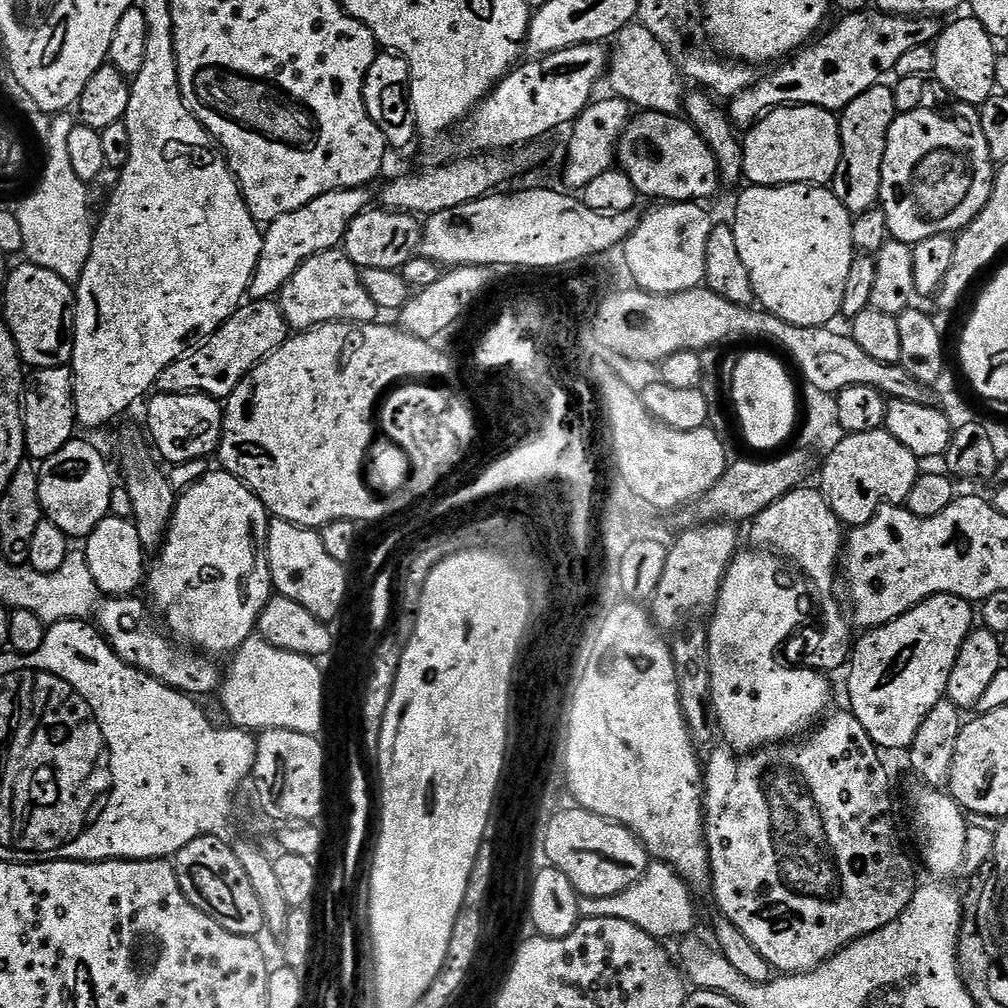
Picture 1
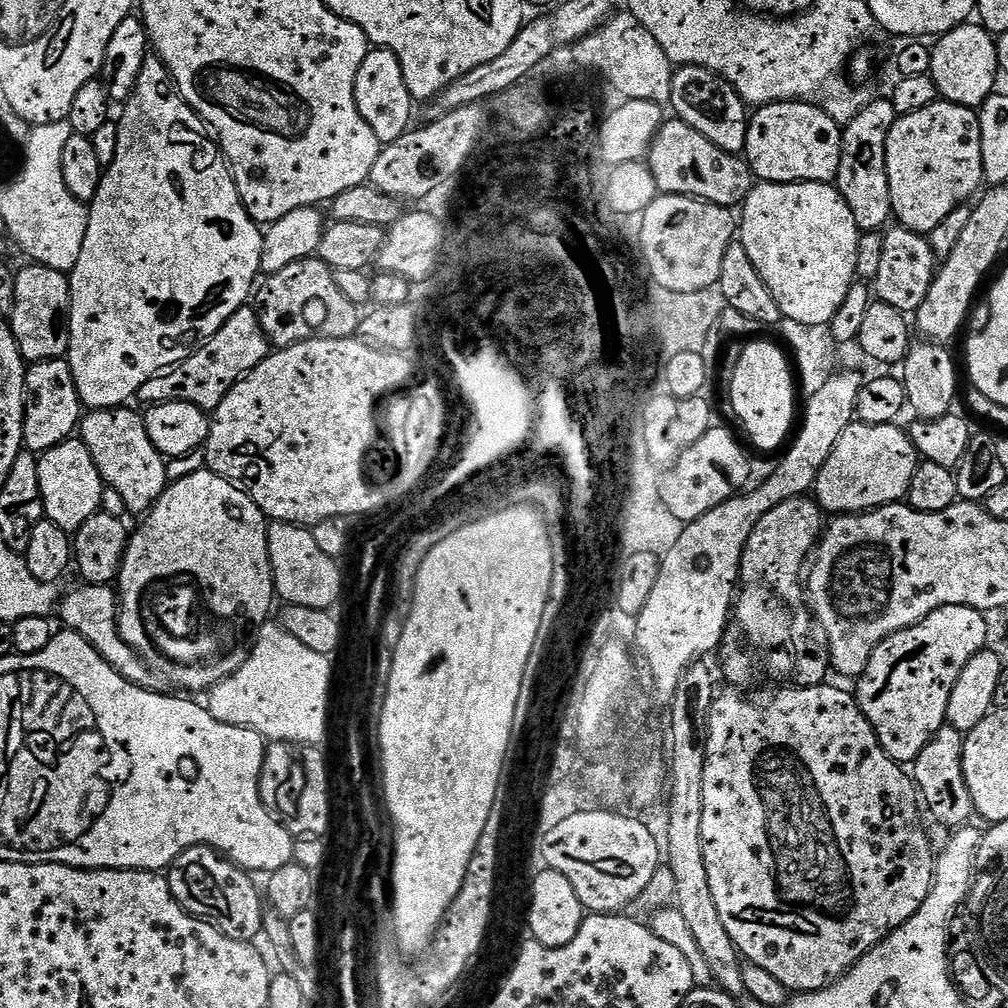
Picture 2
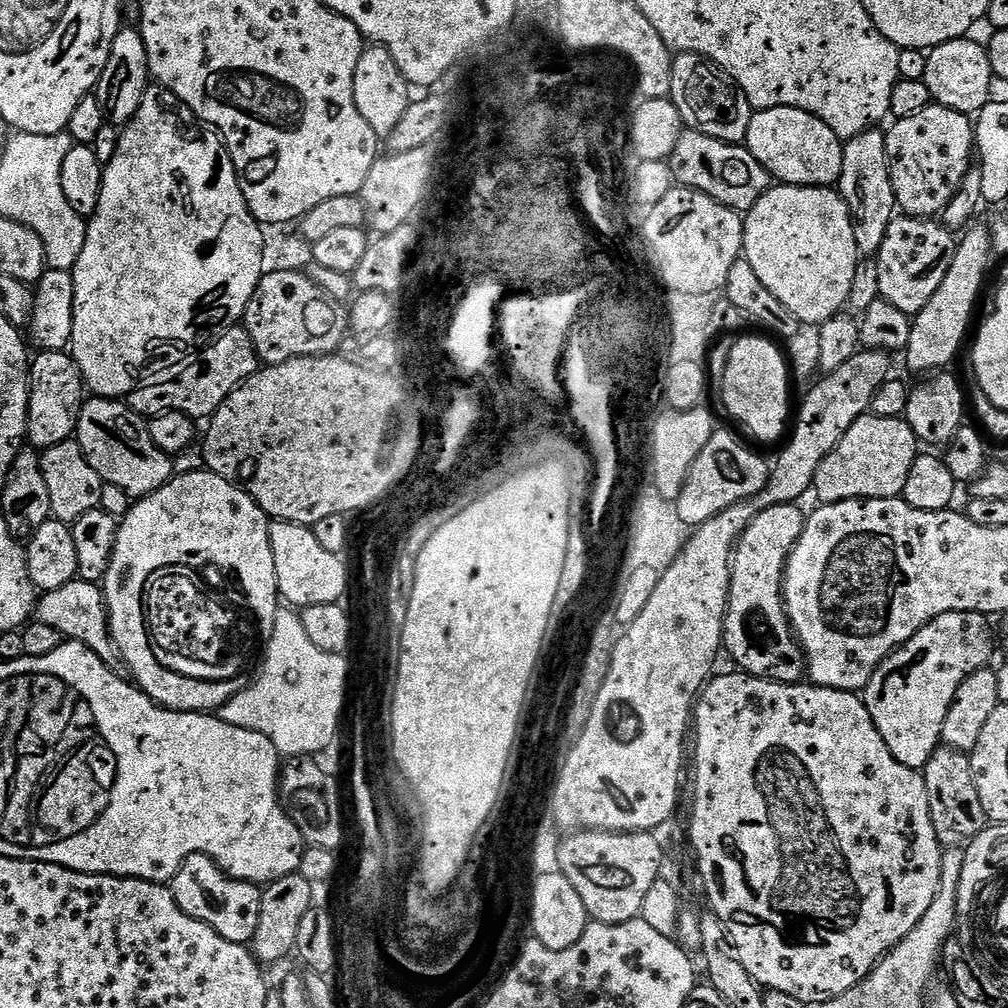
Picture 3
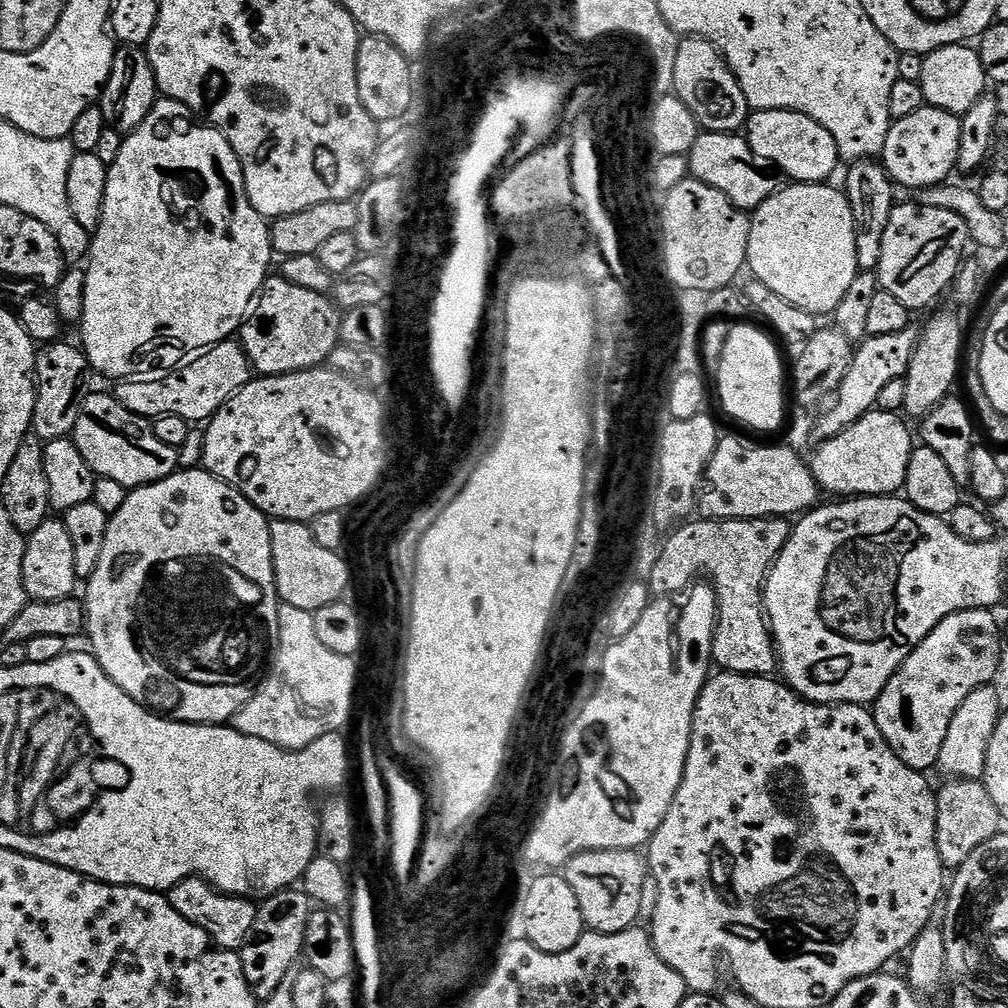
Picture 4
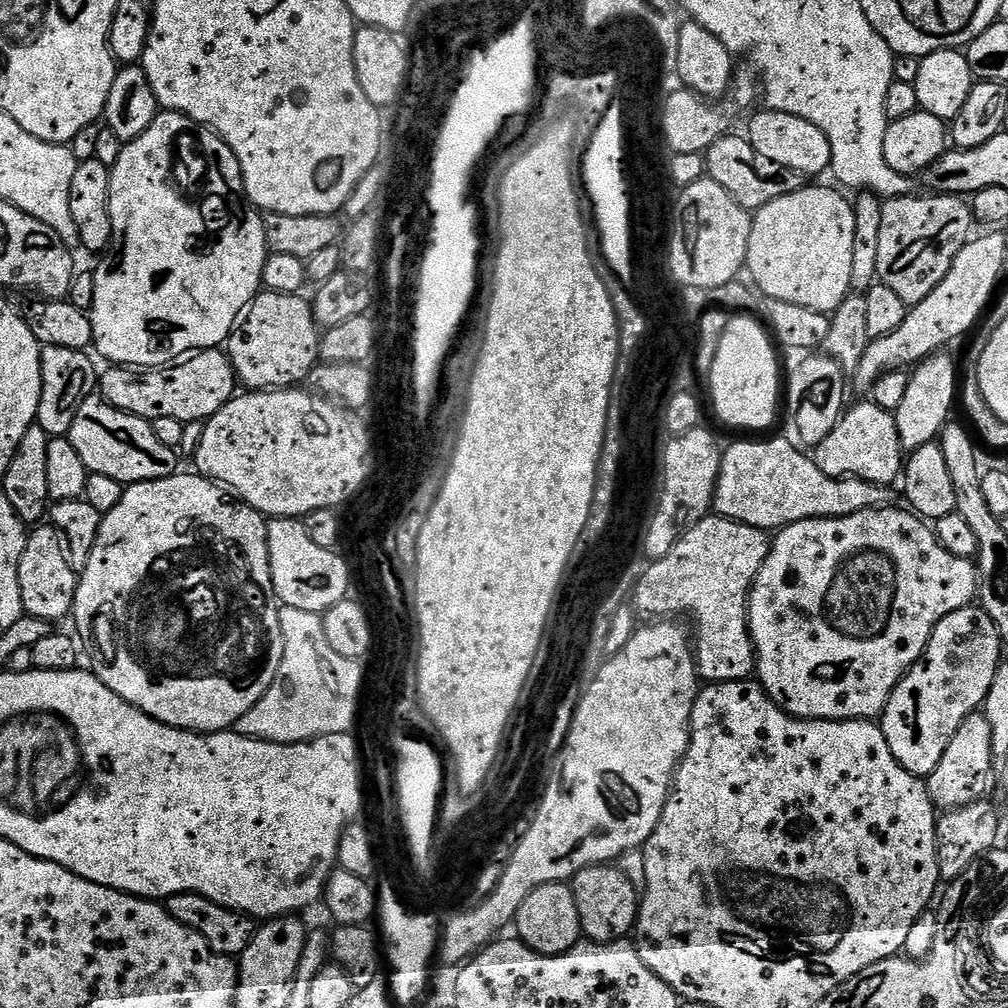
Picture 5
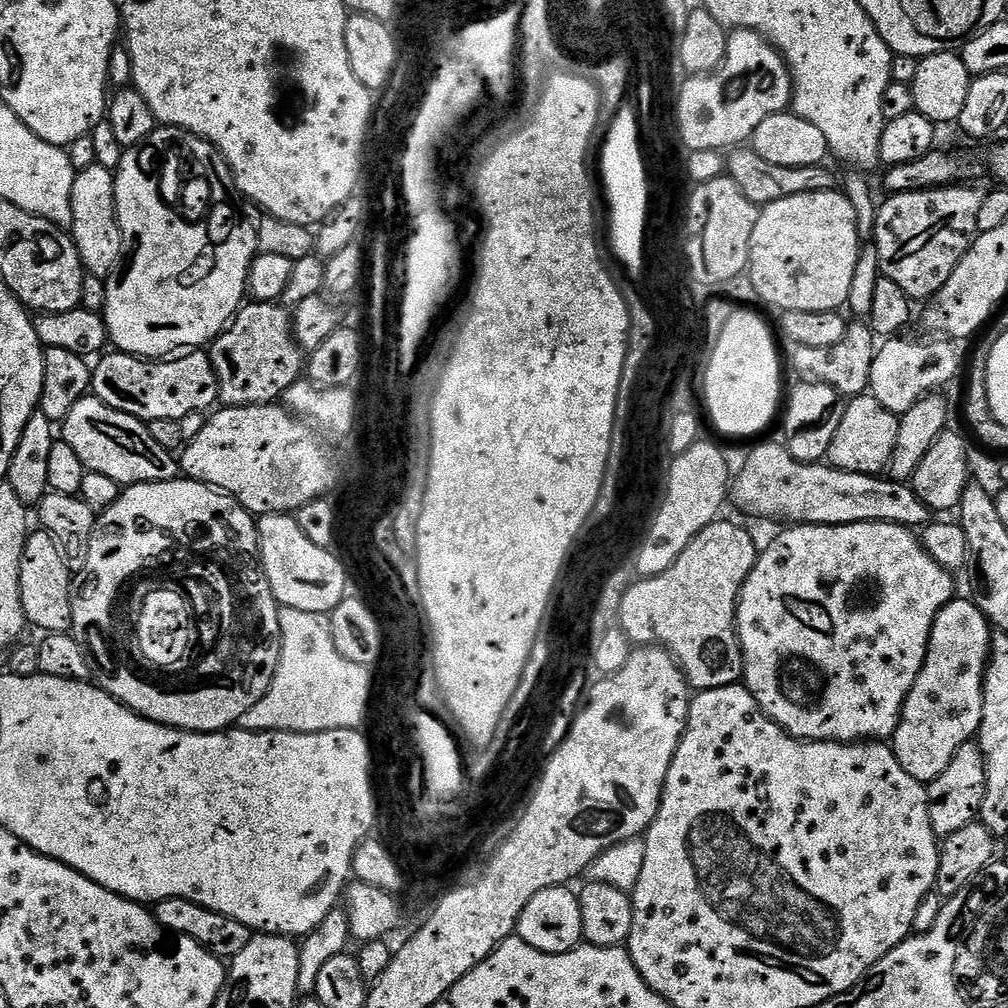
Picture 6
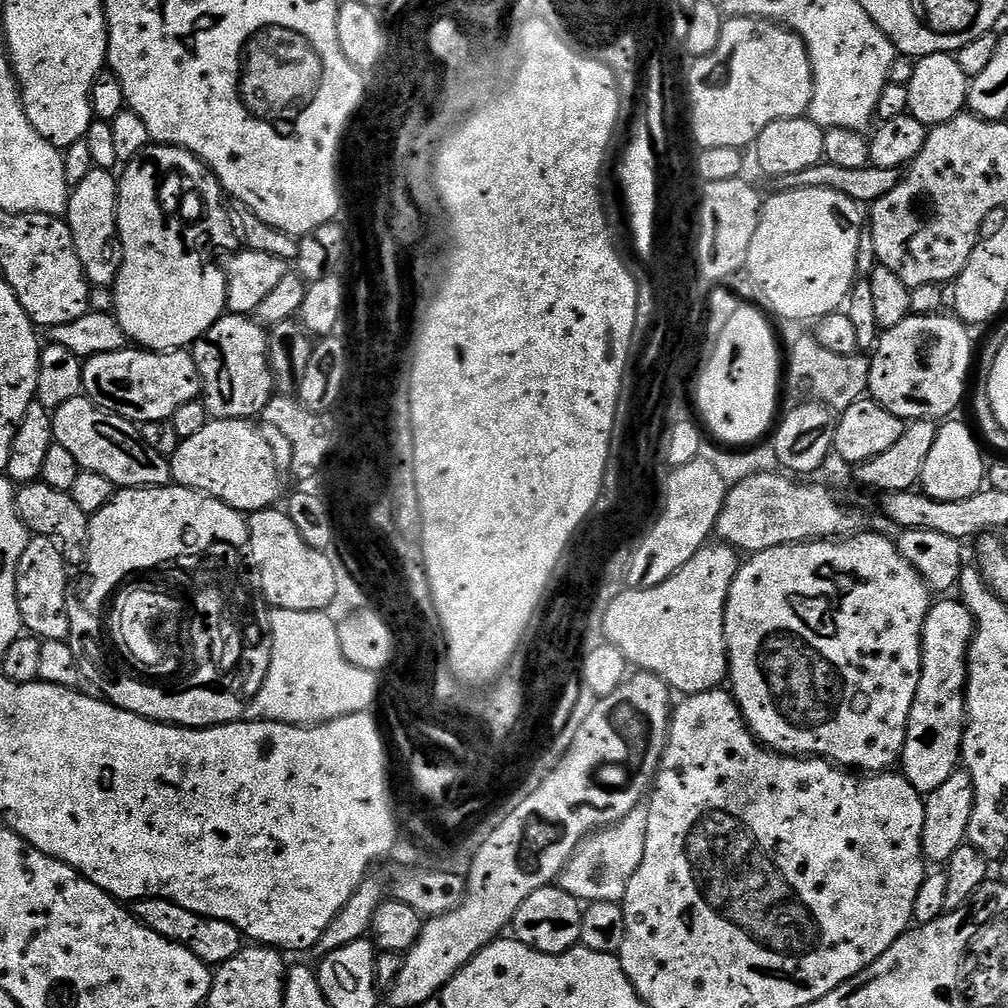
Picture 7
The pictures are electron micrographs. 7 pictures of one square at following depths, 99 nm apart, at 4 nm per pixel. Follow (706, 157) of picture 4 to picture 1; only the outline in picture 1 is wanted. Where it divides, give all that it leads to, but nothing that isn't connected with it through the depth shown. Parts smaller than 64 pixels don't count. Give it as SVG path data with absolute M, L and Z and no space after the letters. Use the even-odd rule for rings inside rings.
M641 111L633 115L629 125L620 136L620 142L616 145L615 159L618 161L619 171L625 172L634 182L637 193L641 197L657 196L660 202L708 202L719 188L722 188L720 171L716 155L710 150L710 146L687 119L679 115L667 116L657 112Z

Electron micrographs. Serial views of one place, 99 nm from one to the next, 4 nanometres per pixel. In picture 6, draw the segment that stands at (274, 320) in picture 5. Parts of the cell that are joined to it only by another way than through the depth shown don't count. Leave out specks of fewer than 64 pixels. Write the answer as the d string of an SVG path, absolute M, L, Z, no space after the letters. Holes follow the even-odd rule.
M248 302L232 317L231 324L207 349L218 378L219 403L229 408L279 401L284 391L301 379L306 356L296 345L289 309L280 302Z

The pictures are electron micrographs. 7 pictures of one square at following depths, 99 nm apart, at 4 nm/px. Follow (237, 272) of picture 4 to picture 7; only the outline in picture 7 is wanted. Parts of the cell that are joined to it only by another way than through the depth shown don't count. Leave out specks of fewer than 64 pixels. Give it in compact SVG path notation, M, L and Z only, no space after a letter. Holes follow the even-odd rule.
M156 144L142 149L148 160L140 160L140 164L127 161L123 165L124 173L119 173L120 189L118 190L118 230L124 251L124 261L114 285L112 297L116 303L114 315L122 330L133 345L154 352L170 352L184 350L196 343L196 339L214 322L225 315L228 307L226 290L228 278L225 269L216 260L208 264L204 256L184 256L184 232L180 232L180 224L168 224L164 216L160 216L160 208L156 208L156 180L168 172L168 168L184 168L196 184L204 184L208 192L216 192L220 183L204 180L204 170L208 165L203 164L191 152L184 148L170 148L166 144Z

